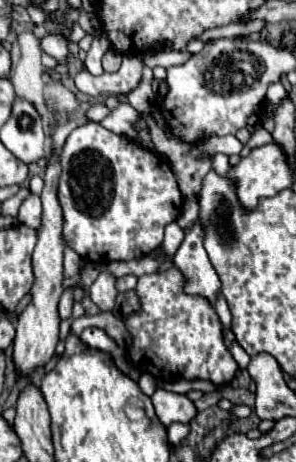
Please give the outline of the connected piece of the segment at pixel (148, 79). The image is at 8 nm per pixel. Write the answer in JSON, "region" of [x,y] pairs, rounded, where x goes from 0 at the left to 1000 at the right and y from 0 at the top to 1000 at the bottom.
{"region":[[[483,145],[483,171],[476,171],[470,188],[429,206],[436,223],[483,249],[503,245],[510,232],[524,227],[524,206],[510,197],[510,180],[517,180],[517,158],[503,145]]]}

